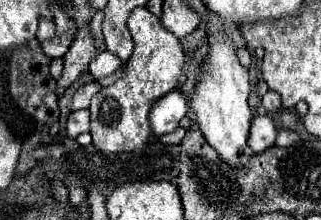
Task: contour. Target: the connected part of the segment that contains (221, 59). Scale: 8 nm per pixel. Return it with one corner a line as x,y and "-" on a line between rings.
220,37
216,43
210,43
208,59
204,69
208,75
202,75
202,81
194,89
194,97
190,101
190,109
196,115
196,123
206,137
206,141
216,149
222,163
230,167
246,167
254,151
248,145
248,133
252,125
252,109
248,105
250,95
250,79
248,71
236,59
236,47
228,37

